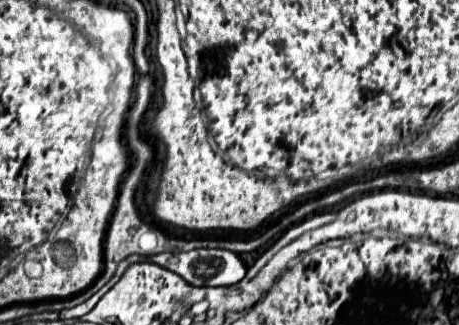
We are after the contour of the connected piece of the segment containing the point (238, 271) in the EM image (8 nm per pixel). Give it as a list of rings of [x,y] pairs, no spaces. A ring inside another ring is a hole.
[[[193,249],[193,251],[185,251],[185,253],[161,253],[161,255],[153,255],[153,257],[141,257],[141,255],[129,255],[125,257],[119,267],[117,267],[117,273],[111,277],[113,281],[117,281],[123,271],[131,265],[131,263],[137,263],[137,261],[151,261],[151,263],[157,263],[177,275],[181,275],[185,281],[189,281],[191,285],[221,285],[221,287],[229,287],[229,285],[235,285],[239,283],[245,275],[247,275],[247,265],[243,263],[243,259],[229,251],[229,249]]]

